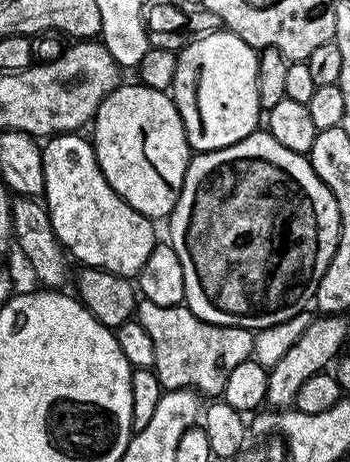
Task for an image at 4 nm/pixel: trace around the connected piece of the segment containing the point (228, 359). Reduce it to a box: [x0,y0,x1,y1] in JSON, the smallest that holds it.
[136,298,255,396]

